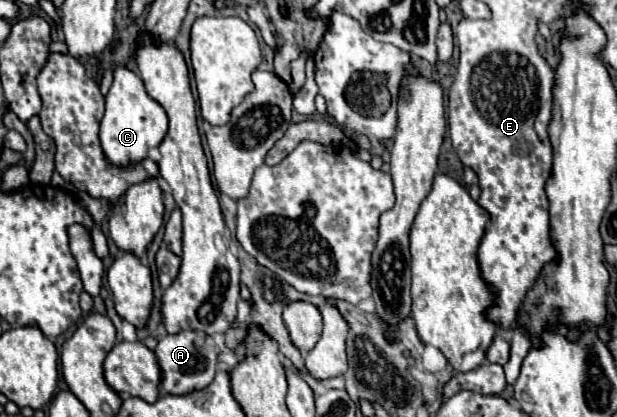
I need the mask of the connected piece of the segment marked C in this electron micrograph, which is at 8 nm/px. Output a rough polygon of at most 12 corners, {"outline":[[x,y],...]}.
{"outline":[[126,65],[114,69],[100,141],[110,163],[142,161],[166,111]]}

